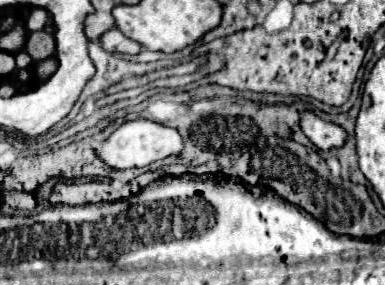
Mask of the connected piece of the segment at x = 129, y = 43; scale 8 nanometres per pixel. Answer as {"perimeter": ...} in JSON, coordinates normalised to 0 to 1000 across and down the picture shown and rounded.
{"perimeter":[[[294,98],[283,112],[273,112],[262,126],[262,147],[268,147],[268,168],[278,182],[309,182],[309,189],[361,189],[366,182],[366,154],[330,133],[314,105]]]}

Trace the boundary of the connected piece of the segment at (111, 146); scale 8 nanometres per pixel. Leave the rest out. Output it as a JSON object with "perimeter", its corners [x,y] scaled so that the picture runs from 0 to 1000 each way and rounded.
{"perimeter":[[[345,421],[345,428],[314,435],[283,477],[283,491],[262,519],[252,519],[252,533],[257,533],[262,561],[273,575],[283,575],[288,589],[304,589],[304,596],[377,589],[434,547],[465,547],[475,533],[475,484],[470,484],[465,456],[455,456],[455,449],[392,428],[392,421]]]}

